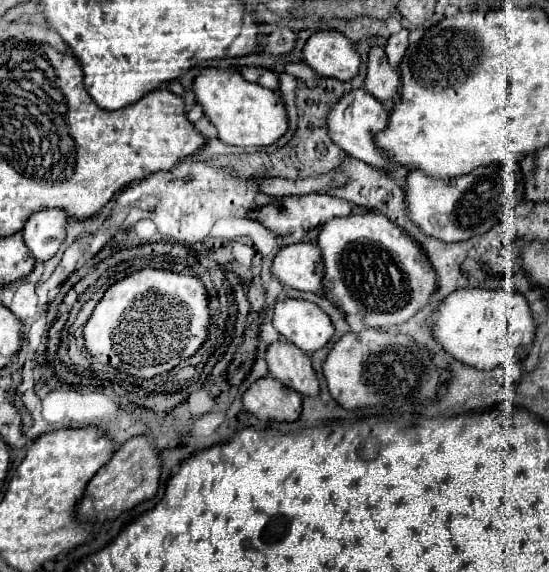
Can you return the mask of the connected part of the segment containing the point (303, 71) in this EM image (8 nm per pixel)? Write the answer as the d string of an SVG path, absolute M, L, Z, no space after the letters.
M289 62L289 64L283 66L283 70L293 74L295 78L305 78L307 82L315 82L317 80L317 74L309 66L305 66L303 62Z

